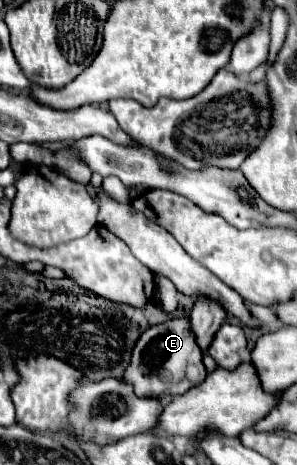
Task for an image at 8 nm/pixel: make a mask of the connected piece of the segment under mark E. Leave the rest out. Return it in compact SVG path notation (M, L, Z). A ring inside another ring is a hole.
M182 313L142 333L132 351L132 361L124 373L124 381L134 387L138 397L182 395L206 377L202 355L204 351L194 341L194 331L190 329L188 313Z

